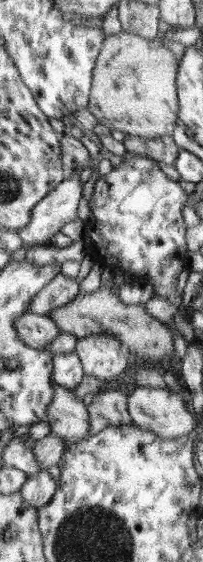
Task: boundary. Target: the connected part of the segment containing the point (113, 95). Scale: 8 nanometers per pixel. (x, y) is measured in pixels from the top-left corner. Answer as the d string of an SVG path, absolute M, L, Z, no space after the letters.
M122 31L107 36L102 51L98 55L97 67L93 75L93 89L90 91L90 103L87 106L97 122L106 125L109 129L119 130L125 135L145 137L169 137L173 135L177 114L177 62L175 54L169 50L161 39L145 39L133 32Z

